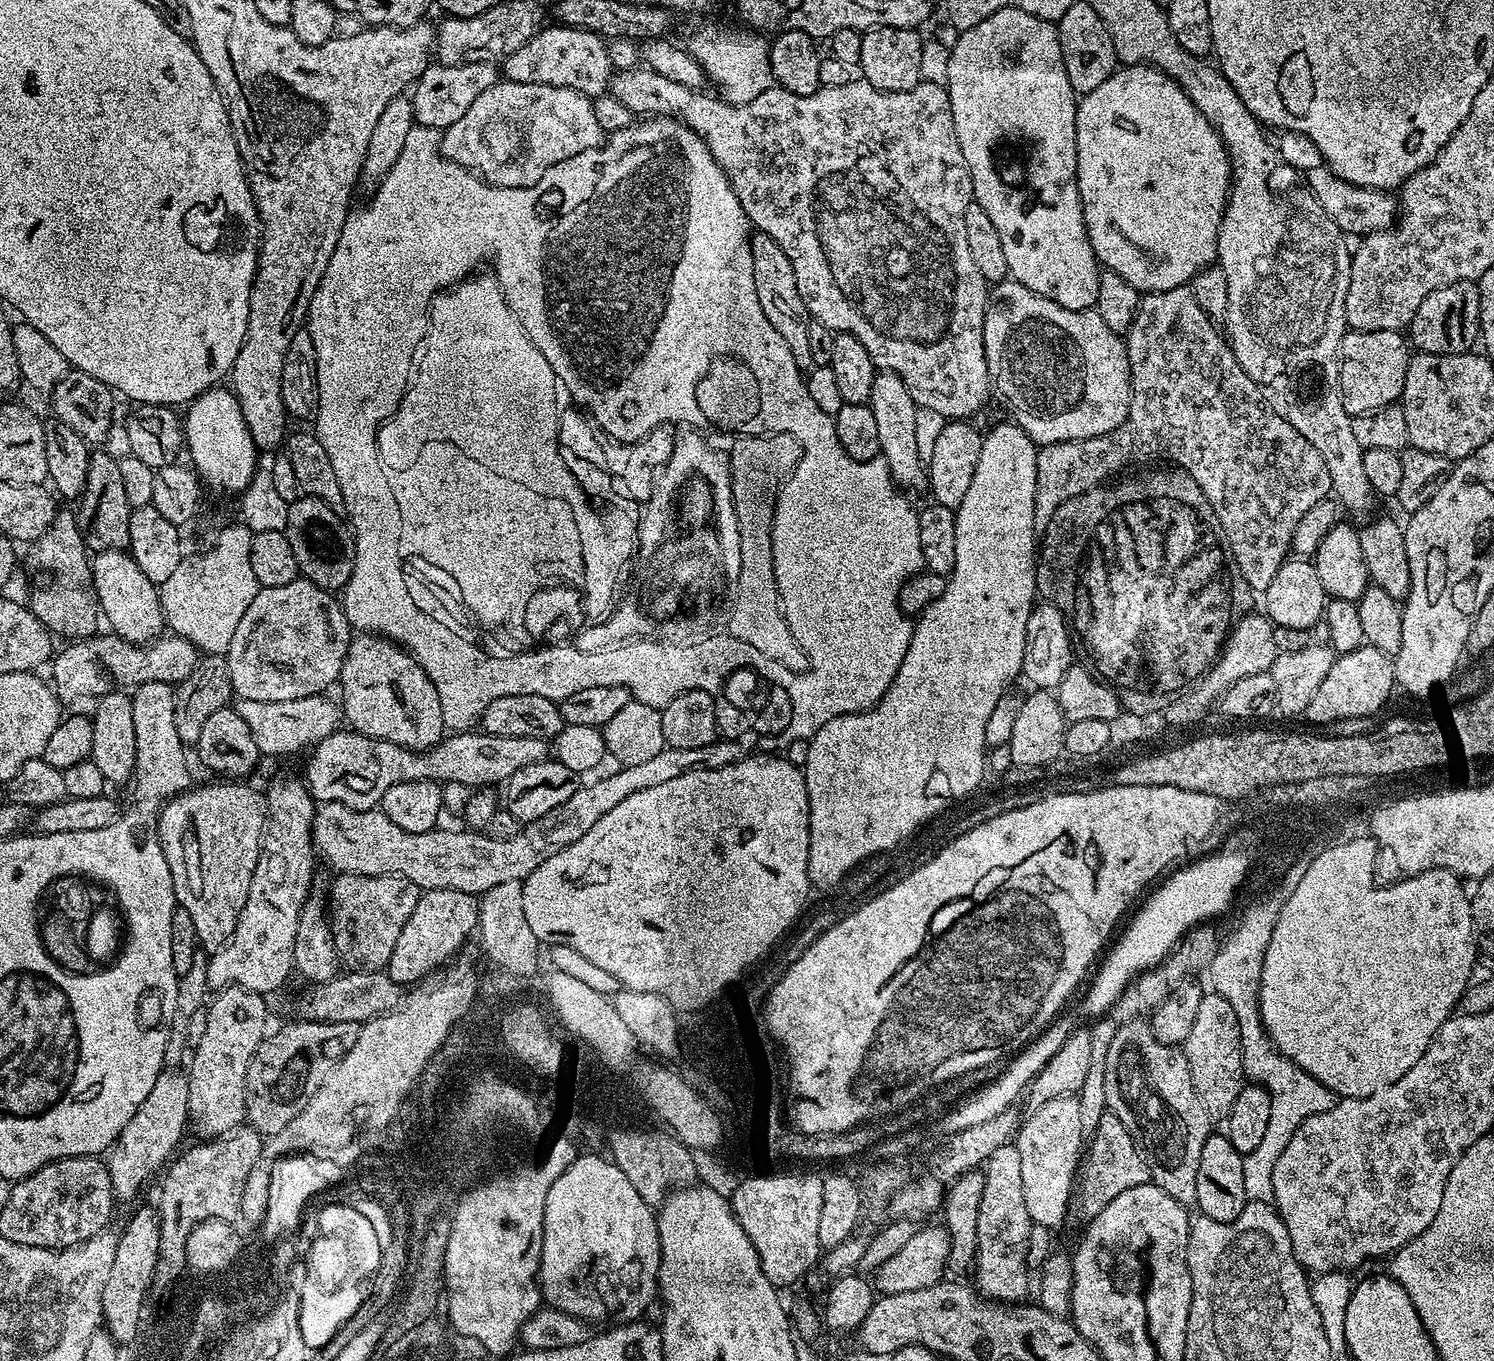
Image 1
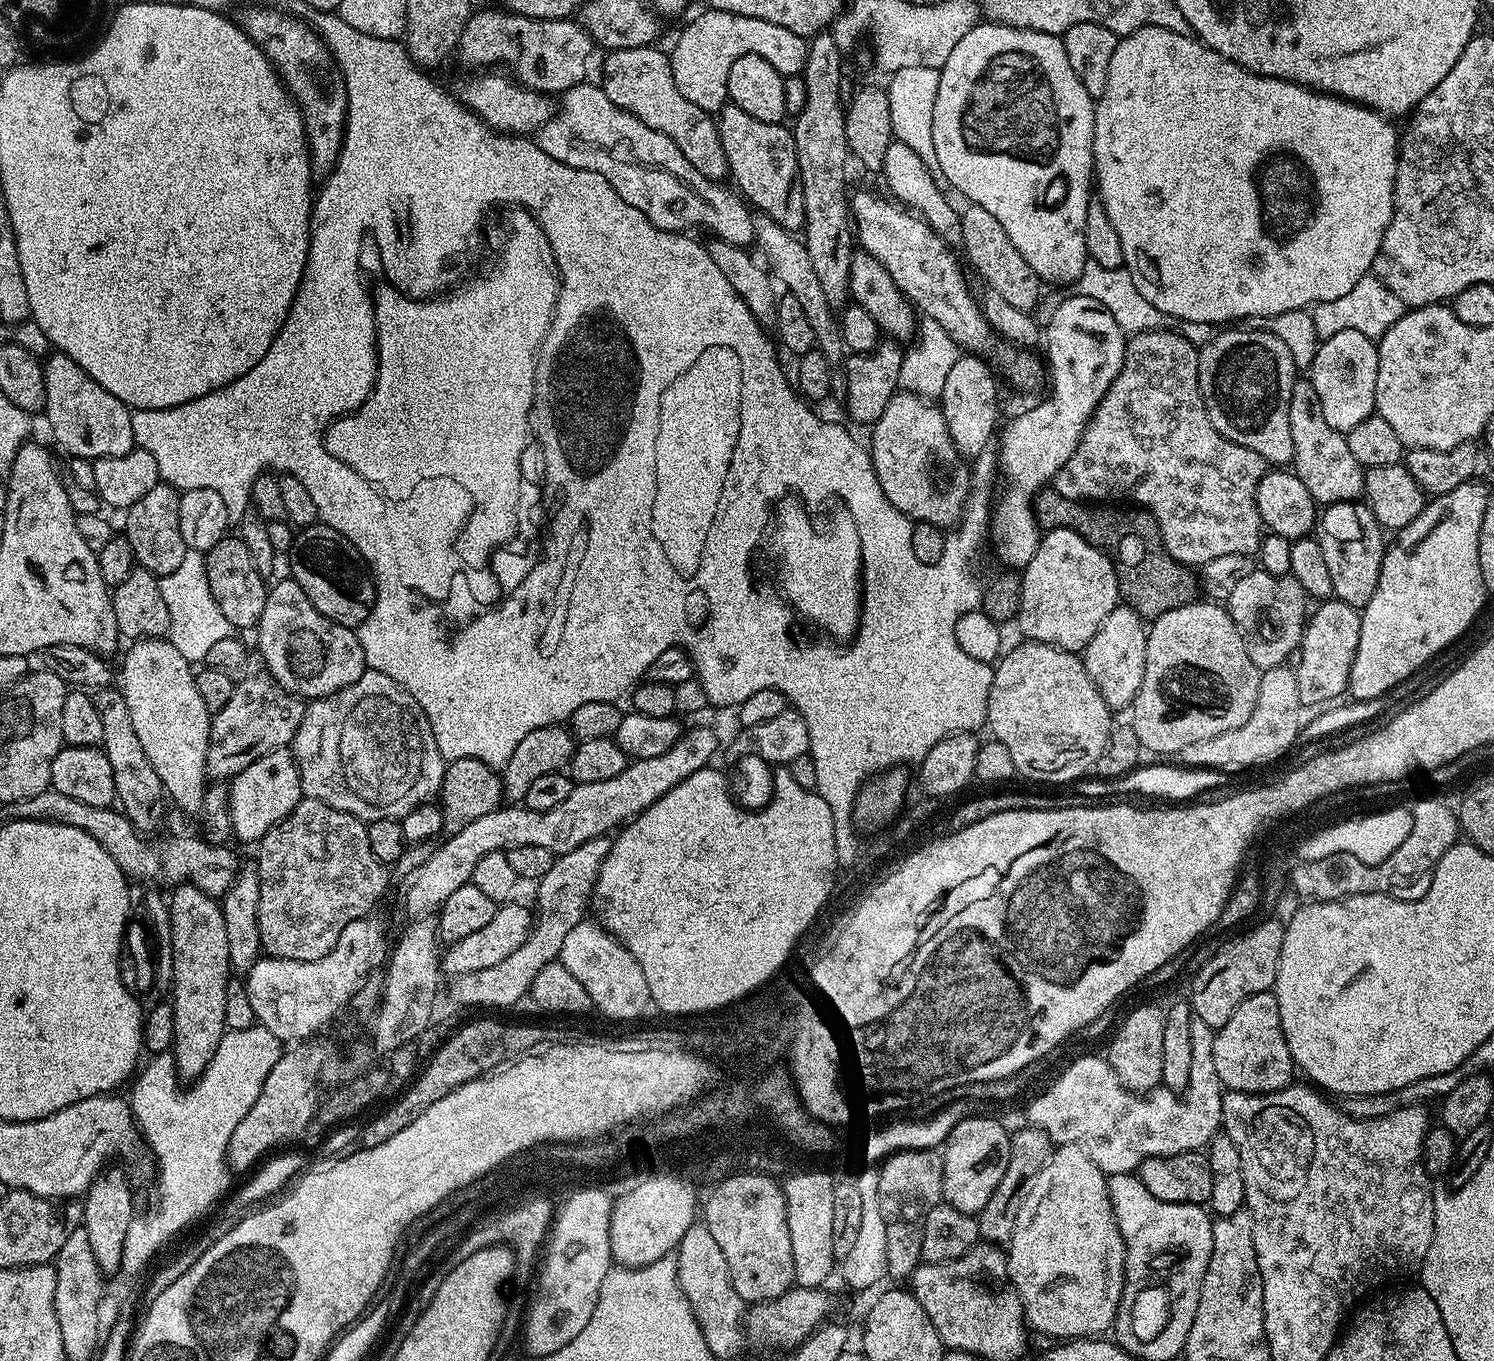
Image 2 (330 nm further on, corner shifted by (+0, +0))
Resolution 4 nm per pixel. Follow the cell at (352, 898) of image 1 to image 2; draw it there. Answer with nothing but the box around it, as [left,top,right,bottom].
[254,799,389,960]

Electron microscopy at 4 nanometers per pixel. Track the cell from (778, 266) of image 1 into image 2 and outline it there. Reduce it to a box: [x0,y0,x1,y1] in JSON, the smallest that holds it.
[602,46,728,182]

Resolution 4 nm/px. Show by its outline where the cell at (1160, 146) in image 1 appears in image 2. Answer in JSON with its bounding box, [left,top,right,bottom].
[1092,26,1398,326]

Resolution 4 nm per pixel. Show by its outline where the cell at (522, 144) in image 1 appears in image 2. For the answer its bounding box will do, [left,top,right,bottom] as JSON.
[534,83,755,243]

